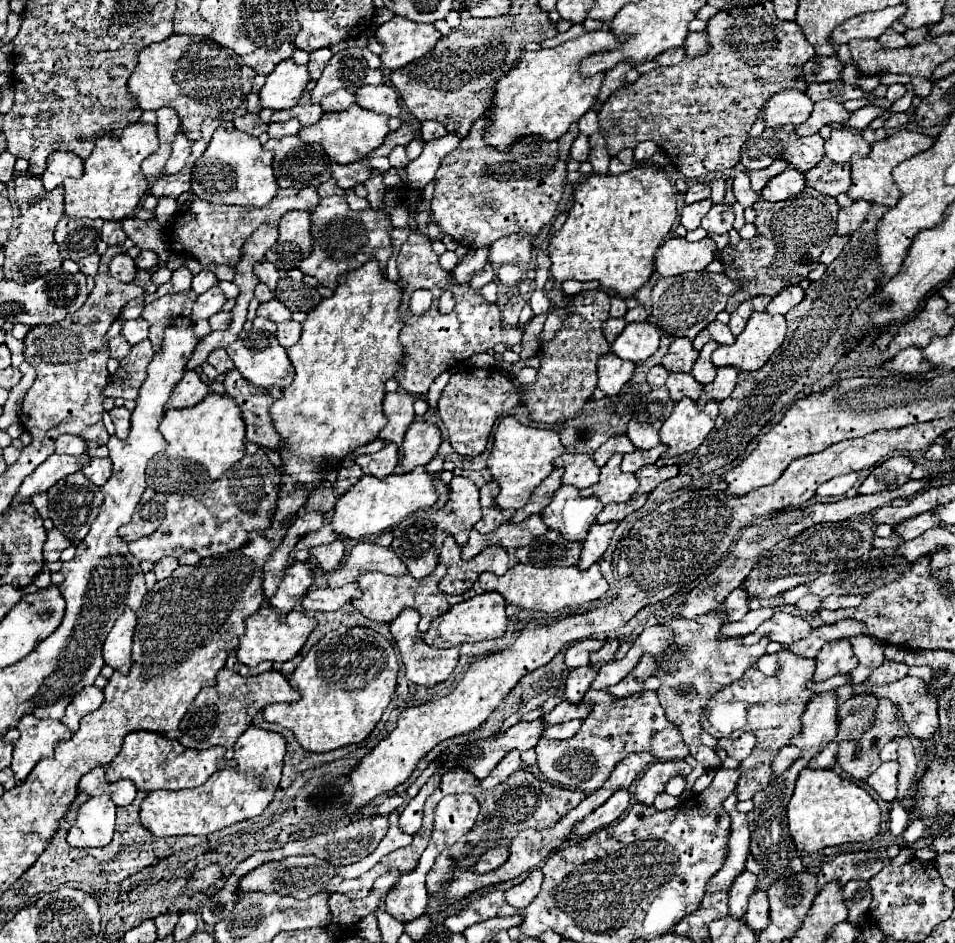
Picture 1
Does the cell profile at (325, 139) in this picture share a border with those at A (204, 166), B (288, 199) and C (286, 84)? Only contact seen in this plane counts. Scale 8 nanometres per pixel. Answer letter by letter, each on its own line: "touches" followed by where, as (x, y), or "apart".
A: apart
B: apart
C: apart

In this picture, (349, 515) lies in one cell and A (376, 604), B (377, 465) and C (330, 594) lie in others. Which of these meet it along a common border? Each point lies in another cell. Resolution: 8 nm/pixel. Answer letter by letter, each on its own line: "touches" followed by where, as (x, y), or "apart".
A: apart
B: touches (378, 476)
C: apart

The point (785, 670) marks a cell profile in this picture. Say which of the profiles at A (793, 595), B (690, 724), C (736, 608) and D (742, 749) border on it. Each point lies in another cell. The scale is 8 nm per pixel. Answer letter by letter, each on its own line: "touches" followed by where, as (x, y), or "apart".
A: apart
B: touches (715, 693)
C: apart
D: touches (740, 736)

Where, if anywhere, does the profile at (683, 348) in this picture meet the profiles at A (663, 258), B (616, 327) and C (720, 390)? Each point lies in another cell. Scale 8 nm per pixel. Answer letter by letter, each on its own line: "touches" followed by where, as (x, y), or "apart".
A: apart
B: apart
C: apart

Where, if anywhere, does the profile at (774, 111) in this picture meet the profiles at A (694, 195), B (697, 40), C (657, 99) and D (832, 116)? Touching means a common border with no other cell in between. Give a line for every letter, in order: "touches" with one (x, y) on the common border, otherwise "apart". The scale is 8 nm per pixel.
A: apart
B: apart
C: touches (784, 90)
D: touches (807, 117)

